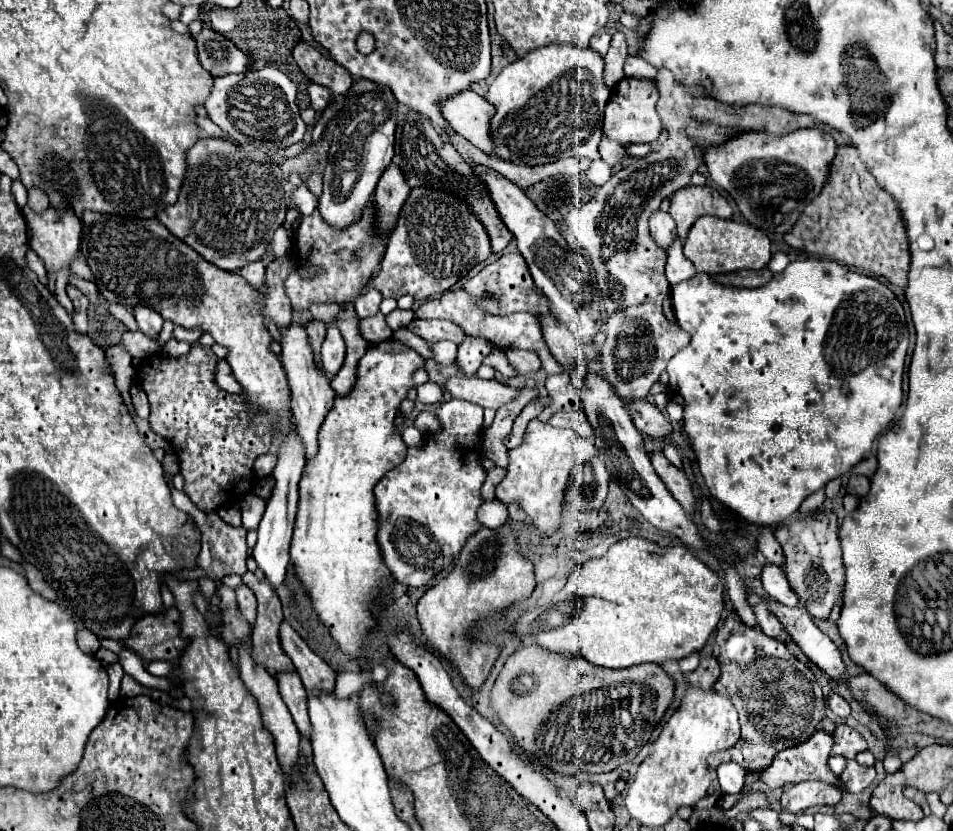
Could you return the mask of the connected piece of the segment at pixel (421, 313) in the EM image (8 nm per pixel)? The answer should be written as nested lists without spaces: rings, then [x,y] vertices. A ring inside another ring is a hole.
[[[449,290],[447,294],[443,294],[443,296],[439,296],[439,298],[427,300],[427,302],[417,310],[417,316],[423,318],[423,320],[435,320],[435,318],[451,320],[451,322],[455,322],[457,326],[461,326],[465,334],[487,338],[491,344],[497,344],[497,346],[501,346],[503,350],[509,350],[509,348],[535,350],[535,352],[539,354],[541,364],[543,364],[543,370],[545,370],[547,374],[561,374],[561,372],[563,372],[563,368],[561,368],[561,366],[557,364],[557,360],[551,356],[551,352],[549,352],[549,348],[547,348],[547,344],[545,344],[545,340],[543,340],[539,320],[537,320],[537,316],[533,316],[533,314],[517,312],[517,314],[509,314],[509,316],[491,316],[491,314],[481,312],[465,290],[453,290],[453,292]]]

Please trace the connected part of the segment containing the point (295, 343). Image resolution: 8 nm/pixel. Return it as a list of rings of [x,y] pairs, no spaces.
[[[291,324],[289,328],[285,328],[283,332],[283,352],[281,352],[281,364],[287,372],[287,382],[291,388],[291,412],[295,418],[295,430],[297,436],[303,442],[305,448],[305,460],[309,462],[311,458],[315,458],[317,450],[319,450],[319,428],[327,416],[327,412],[333,406],[335,400],[335,392],[329,386],[329,378],[325,378],[325,374],[321,374],[313,362],[313,352],[311,346],[307,342],[307,332],[303,326],[299,324]]]

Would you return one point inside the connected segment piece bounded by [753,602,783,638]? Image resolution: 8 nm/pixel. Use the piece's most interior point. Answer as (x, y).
(767, 622)

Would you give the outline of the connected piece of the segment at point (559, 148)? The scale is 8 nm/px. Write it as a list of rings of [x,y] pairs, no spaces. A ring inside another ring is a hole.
[[[545,46],[525,54],[503,68],[485,94],[497,110],[491,118],[491,156],[527,166],[549,164],[565,156],[599,158],[597,146],[609,94],[603,82],[603,58],[591,48]]]

